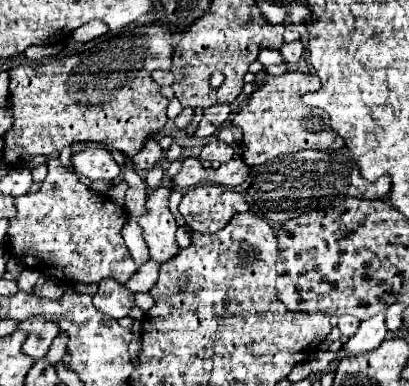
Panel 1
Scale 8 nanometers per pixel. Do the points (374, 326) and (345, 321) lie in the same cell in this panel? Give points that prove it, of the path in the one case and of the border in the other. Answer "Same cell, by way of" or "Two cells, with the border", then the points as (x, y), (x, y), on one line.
Two cells, with the border (344, 342), (347, 341), (347, 339), (350, 339), (352, 336), (354, 336), (354, 334), (356, 334), (361, 321)

